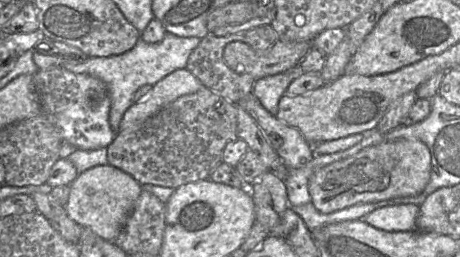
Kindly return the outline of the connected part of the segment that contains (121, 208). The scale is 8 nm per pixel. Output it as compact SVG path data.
M99 165L86 170L70 184L70 193L65 205L71 220L91 229L99 237L114 241L122 232L142 192L142 185L131 175L111 165Z

